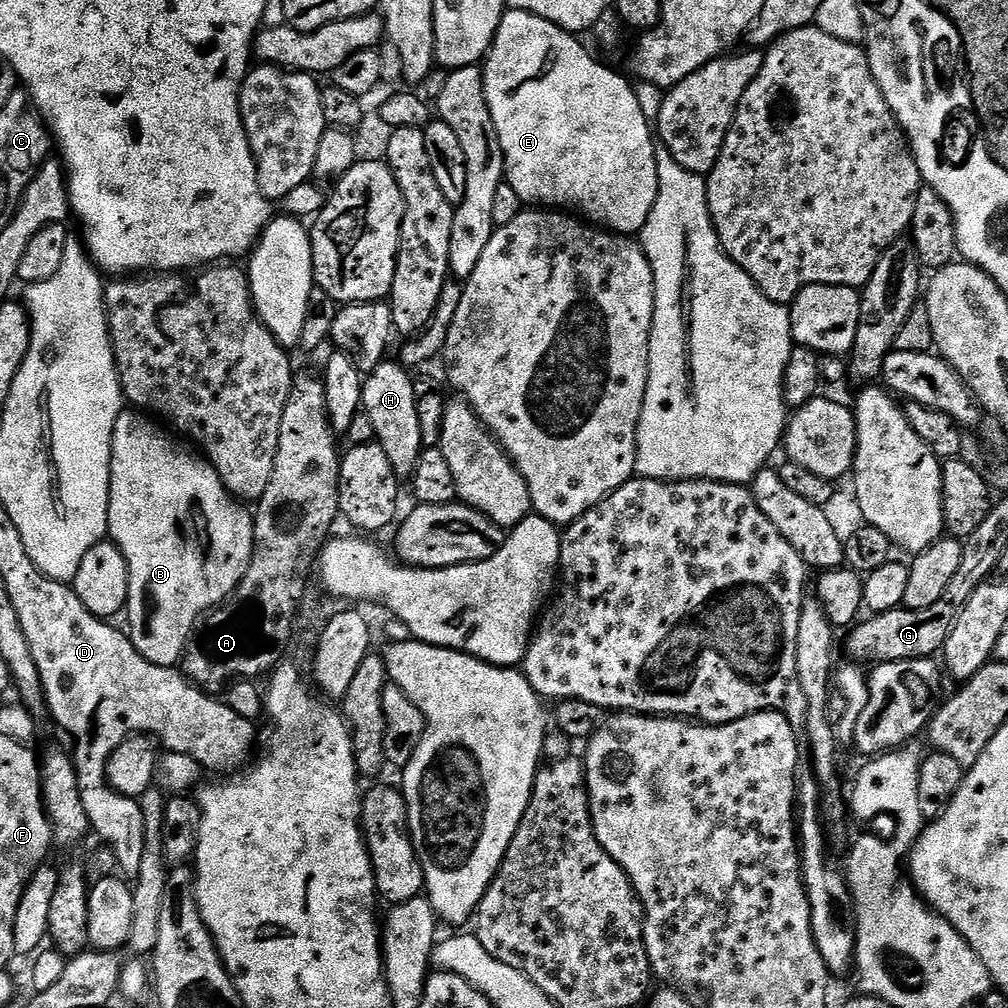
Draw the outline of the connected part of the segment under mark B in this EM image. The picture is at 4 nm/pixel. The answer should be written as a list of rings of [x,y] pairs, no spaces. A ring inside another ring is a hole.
[[[125,410],[118,414],[118,422],[114,422],[114,438],[112,439],[112,457],[110,458],[110,502],[108,503],[108,536],[111,543],[117,544],[126,558],[126,566],[130,570],[130,590],[128,591],[128,606],[126,617],[128,625],[126,631],[132,638],[132,644],[150,662],[158,666],[176,668],[184,659],[184,647],[192,636],[192,629],[196,627],[196,621],[201,619],[202,614],[213,608],[219,608],[228,595],[242,582],[246,570],[250,566],[252,557],[252,543],[254,542],[254,516],[248,512],[243,503],[235,496],[230,495],[222,478],[214,471],[211,464],[203,455],[195,451],[187,452],[180,444],[175,444],[162,429],[159,423],[153,422],[143,411]]]

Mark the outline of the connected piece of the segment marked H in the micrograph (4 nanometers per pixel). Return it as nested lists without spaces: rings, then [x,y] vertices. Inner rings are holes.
[[[385,362],[367,373],[362,411],[370,418],[376,435],[375,443],[380,444],[382,450],[386,450],[386,458],[390,458],[390,466],[394,466],[396,477],[410,478],[425,447],[422,442],[422,429],[418,426],[416,385],[413,377],[408,377],[409,369],[396,364]]]

